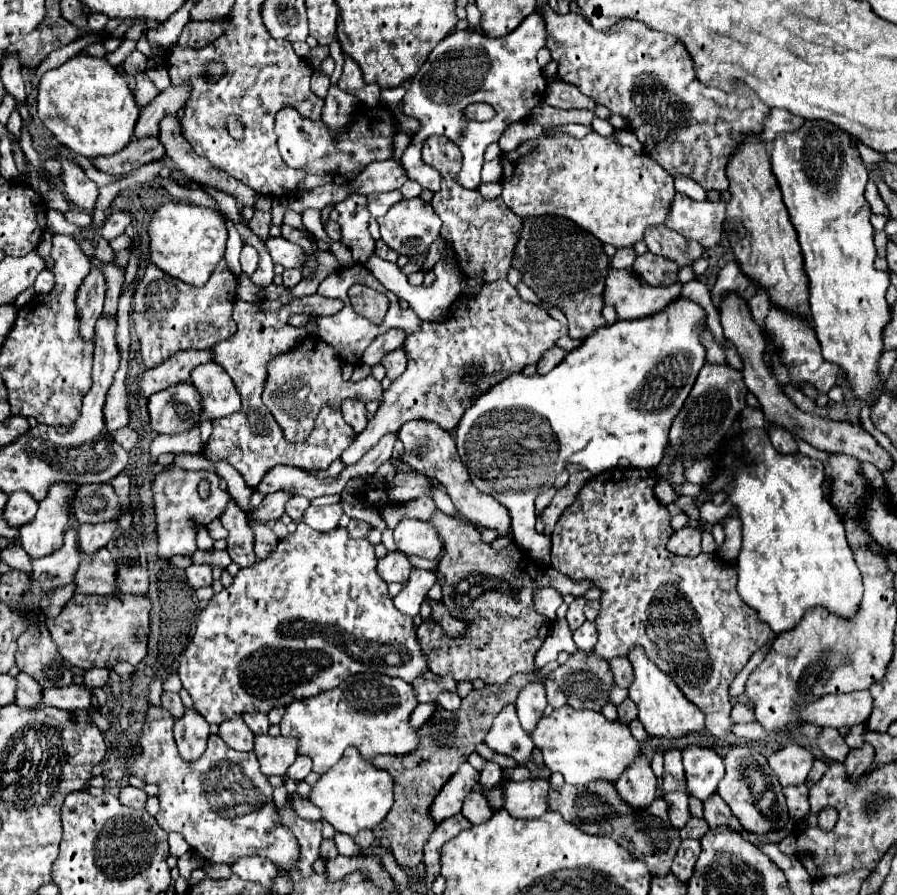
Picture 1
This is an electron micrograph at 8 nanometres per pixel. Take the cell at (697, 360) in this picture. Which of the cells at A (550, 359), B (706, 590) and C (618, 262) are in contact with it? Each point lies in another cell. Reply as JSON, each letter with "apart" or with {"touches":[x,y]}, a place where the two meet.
{"A":{"touches":[554,367]},"B":{"touches":[550,551]},"C":"apart"}

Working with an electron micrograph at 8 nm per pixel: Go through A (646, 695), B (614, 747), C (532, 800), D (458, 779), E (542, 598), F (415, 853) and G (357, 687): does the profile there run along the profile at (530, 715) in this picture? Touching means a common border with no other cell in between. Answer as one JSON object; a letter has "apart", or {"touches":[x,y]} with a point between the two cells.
{"A":"apart","B":{"touches":[536,723]},"C":"apart","D":"apart","E":"apart","F":{"touches":[522,687]},"G":"apart"}

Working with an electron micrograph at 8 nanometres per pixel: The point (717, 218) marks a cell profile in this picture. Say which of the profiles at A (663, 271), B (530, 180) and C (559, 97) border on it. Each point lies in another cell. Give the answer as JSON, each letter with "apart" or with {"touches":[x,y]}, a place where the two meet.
{"A":"apart","B":{"touches":[668,207]},"C":"apart"}

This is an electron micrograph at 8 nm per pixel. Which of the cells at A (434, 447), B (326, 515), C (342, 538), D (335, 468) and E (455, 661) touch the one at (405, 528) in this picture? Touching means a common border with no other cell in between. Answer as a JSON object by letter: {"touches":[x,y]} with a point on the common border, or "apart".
{"A":"apart","B":"apart","C":"apart","D":"apart","E":{"touches":[438,537]}}

